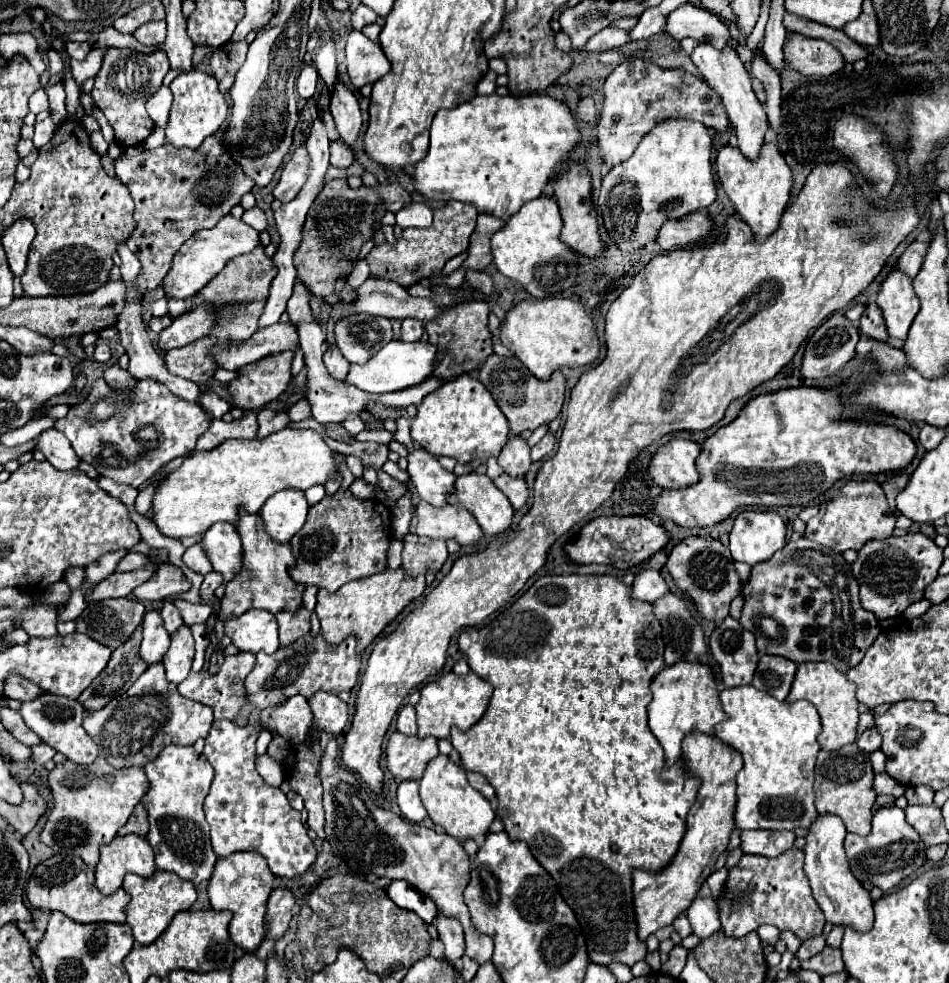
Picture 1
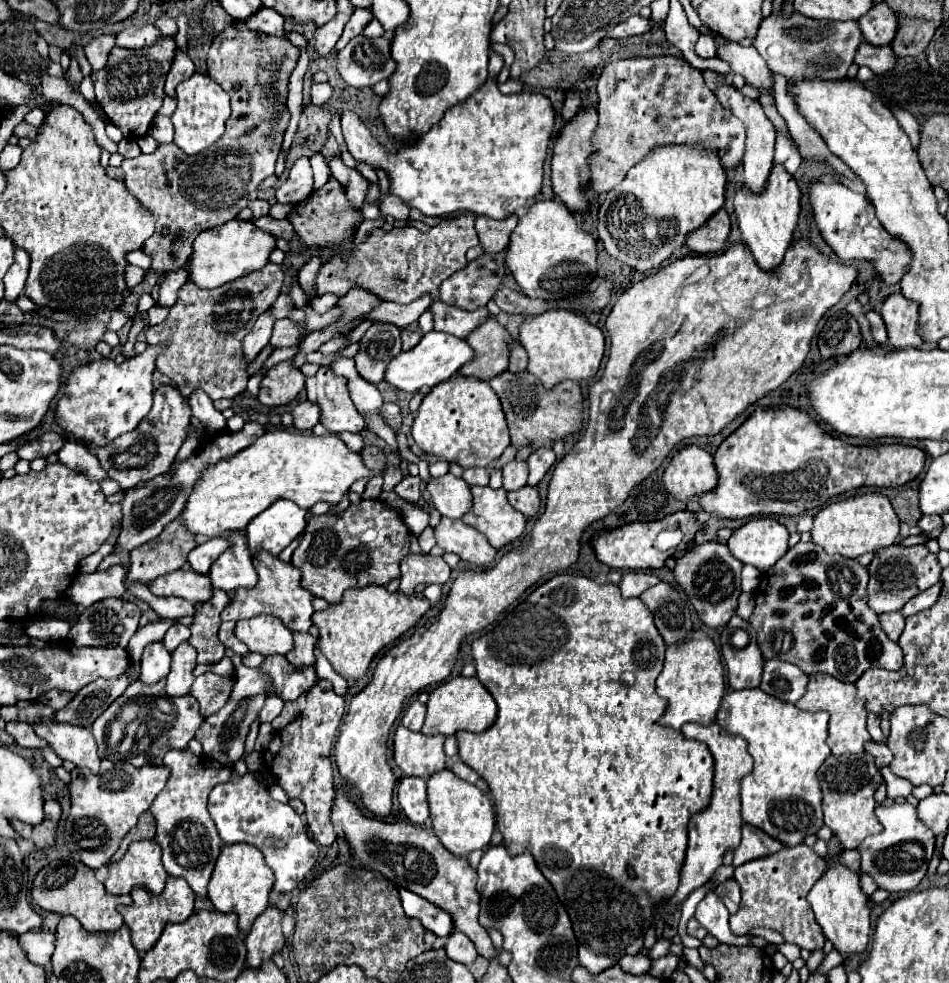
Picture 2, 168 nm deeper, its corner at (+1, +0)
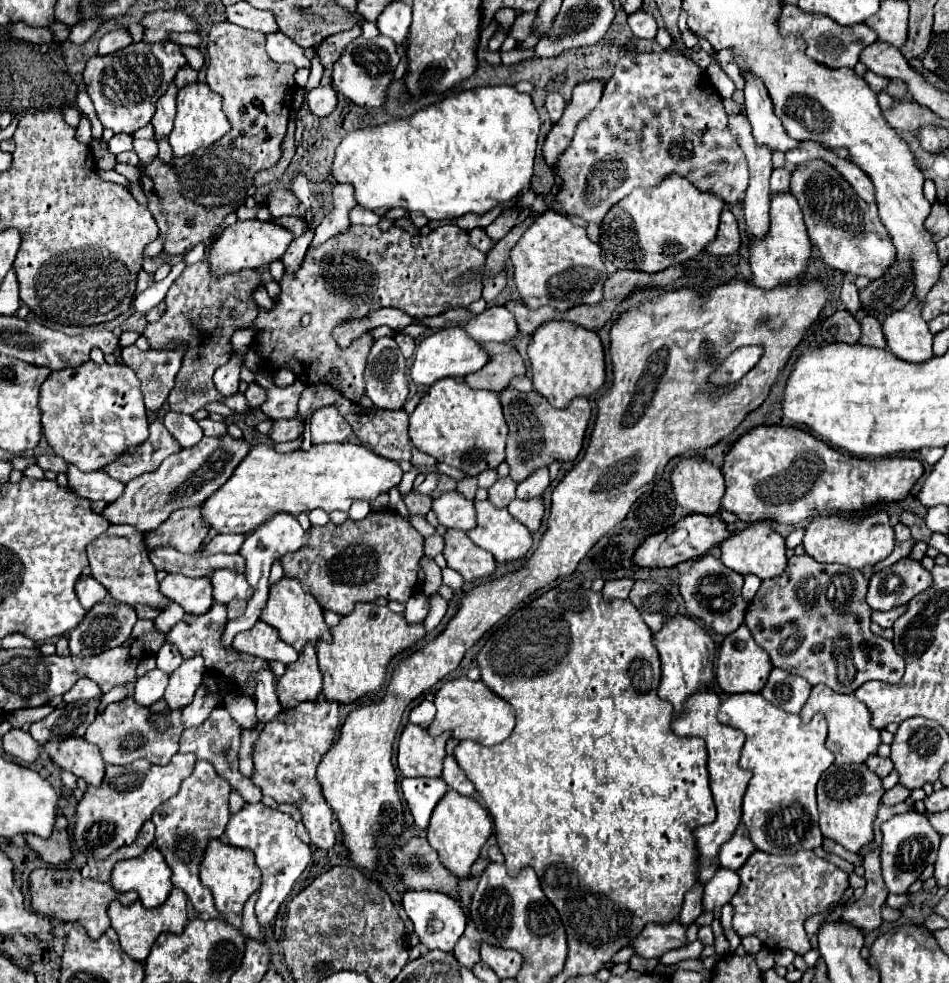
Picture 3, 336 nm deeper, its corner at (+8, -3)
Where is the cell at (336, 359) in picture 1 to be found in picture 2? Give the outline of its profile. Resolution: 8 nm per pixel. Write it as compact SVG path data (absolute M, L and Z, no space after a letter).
M320 367L316 379L318 379L318 405L322 411L320 423L330 433L342 431L360 433L366 427L366 423L350 399L346 379L334 375L326 367Z

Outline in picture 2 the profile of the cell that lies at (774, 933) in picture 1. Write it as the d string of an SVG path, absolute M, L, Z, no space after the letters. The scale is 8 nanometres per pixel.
M710 891L700 903L698 903L698 909L696 909L696 915L698 923L702 927L708 929L710 935L714 935L720 943L728 943L728 945L748 945L752 937L749 935L738 936L732 933L730 925L728 925L728 909L724 907L722 899L716 895L716 891Z

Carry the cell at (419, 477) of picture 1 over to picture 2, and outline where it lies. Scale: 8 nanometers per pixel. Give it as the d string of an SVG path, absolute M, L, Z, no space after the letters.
M446 473L444 479L432 479L428 491L442 517L462 519L472 509L470 485L452 473Z

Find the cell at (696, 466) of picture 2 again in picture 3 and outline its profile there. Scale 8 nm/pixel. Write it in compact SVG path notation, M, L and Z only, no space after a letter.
M683 458L671 472L671 488L677 502L689 512L717 514L725 492L723 474L701 458Z

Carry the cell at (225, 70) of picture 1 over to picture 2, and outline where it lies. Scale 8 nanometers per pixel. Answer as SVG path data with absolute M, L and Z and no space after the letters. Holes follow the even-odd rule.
M232 21L212 39L208 75L232 97L232 115L226 123L226 133L212 147L190 157L174 143L158 145L154 153L142 153L122 163L126 187L156 215L156 231L152 239L144 243L144 249L152 255L152 269L158 273L184 267L194 251L192 243L196 235L234 219L238 211L248 205L248 191L256 189L264 177L274 173L290 121L286 107L288 79L300 59L300 49L286 39L270 35L258 41L260 35L260 31L248 29L246 23ZM266 65L280 65L274 79L274 93L268 93L256 77L256 69Z

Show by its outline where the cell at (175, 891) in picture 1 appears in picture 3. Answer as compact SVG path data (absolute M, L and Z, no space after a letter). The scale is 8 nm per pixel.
M173 888L171 894L167 896L167 902L163 902L161 906L157 906L155 910L147 910L139 900L129 904L129 906L121 906L117 900L109 906L109 918L111 918L111 928L117 932L121 948L125 950L125 954L137 962L143 962L155 942L155 938L161 932L173 932L173 934L181 934L183 926L187 922L187 912L185 912L185 904L187 904L187 896L183 890Z

